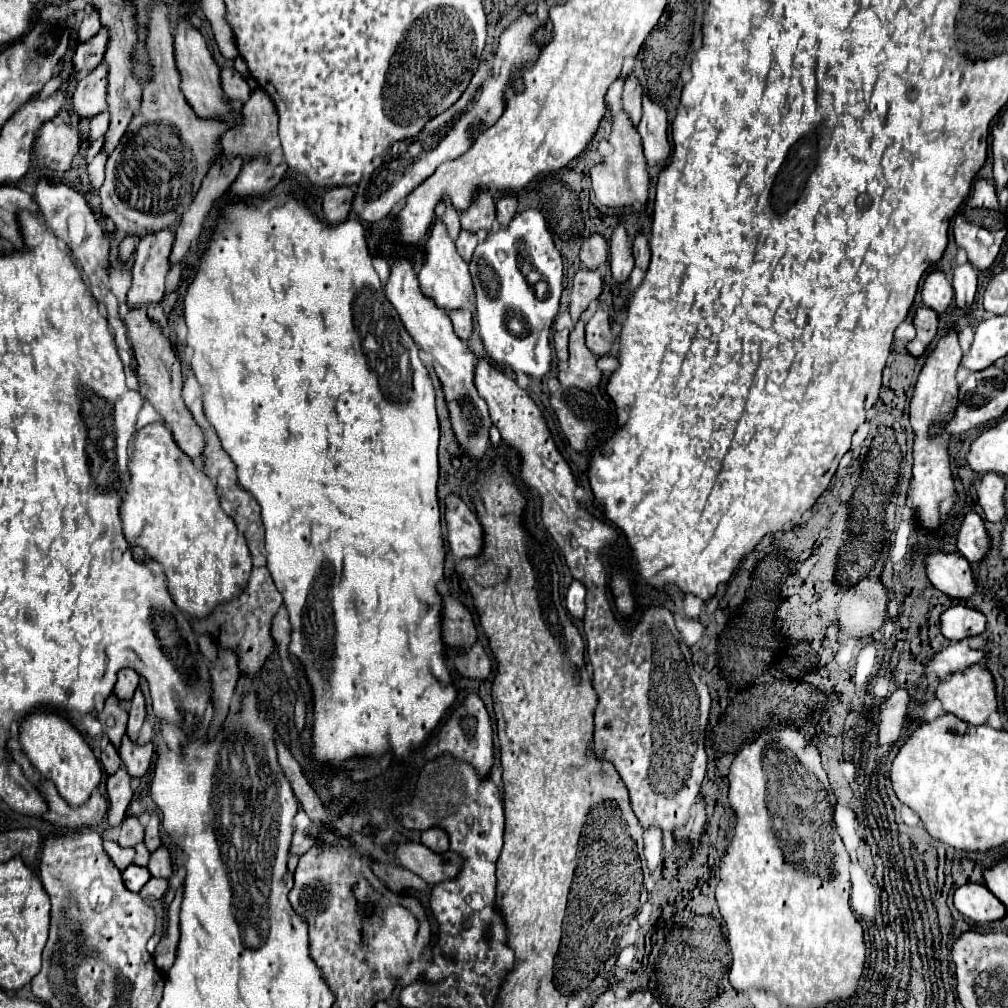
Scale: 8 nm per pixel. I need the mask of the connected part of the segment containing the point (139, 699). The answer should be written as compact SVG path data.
M140 688L134 692L134 698L130 700L130 712L128 714L130 714L130 720L128 720L128 732L126 734L130 738L136 738L140 728L142 728L142 722L146 718L146 702L144 702L144 694Z

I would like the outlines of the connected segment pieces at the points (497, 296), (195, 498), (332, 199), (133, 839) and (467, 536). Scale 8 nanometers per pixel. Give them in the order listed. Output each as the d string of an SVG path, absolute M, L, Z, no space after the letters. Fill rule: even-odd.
M526 210L526 212L520 212L514 216L514 220L510 222L508 228L496 228L488 234L488 238L478 244L472 260L470 260L470 274L472 274L472 282L474 282L474 290L476 290L476 308L478 308L478 326L480 326L480 336L484 340L484 348L486 348L486 354L490 356L492 362L504 366L504 368L510 368L512 372L522 372L530 378L544 378L550 374L552 370L552 350L550 350L550 330L552 330L552 324L556 320L556 314L558 314L558 306L560 306L560 292L562 292L562 256L558 252L558 248L554 246L554 240L552 240L552 234L548 232L546 228L546 220L544 216L538 212L538 210ZM512 322L518 322L520 326L510 326Z
M154 422L144 426L134 438L134 452L130 458L130 482L126 486L126 496L120 506L122 524L126 540L130 542L136 558L156 560L162 564L166 574L166 586L174 604L192 620L206 618L222 602L238 598L246 588L252 572L252 556L246 546L244 536L236 530L232 518L220 508L214 482L194 466L194 462L178 448L172 432L162 424Z
M346 186L342 188L332 188L324 196L324 216L330 224L340 224L348 218L350 206L352 206L354 192Z
M128 816L124 822L122 822L122 828L120 828L120 836L118 836L118 844L128 848L128 846L136 846L140 844L144 838L144 826L138 822L136 816Z
M458 496L446 498L448 544L456 558L476 558L482 552L484 530L478 516Z

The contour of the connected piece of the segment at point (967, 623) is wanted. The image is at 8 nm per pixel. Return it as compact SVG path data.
M952 606L942 616L942 634L950 640L964 640L968 636L980 636L986 630L986 616L980 610L968 606Z

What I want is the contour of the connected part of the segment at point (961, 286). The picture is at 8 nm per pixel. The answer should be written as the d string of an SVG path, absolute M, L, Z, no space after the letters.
M970 264L954 268L952 286L954 286L954 294L956 294L956 306L962 312L970 312L972 310L974 296L976 296L976 284L978 284L976 270Z

